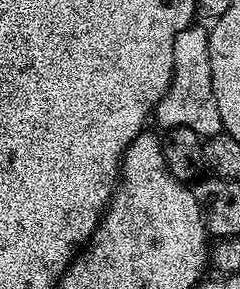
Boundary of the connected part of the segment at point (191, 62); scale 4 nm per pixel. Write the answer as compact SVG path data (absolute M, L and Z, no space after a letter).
M194 24L183 28L179 36L175 36L175 48L173 49L173 79L169 85L169 91L159 100L155 111L155 122L161 125L162 131L171 128L191 128L203 140L222 133L223 127L219 116L219 104L215 104L215 92L211 80L211 52L209 51L209 30Z

